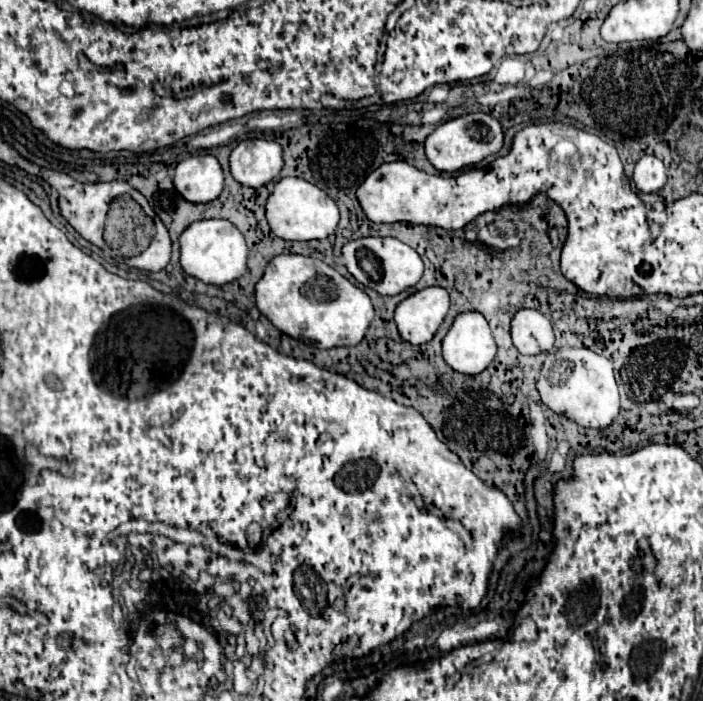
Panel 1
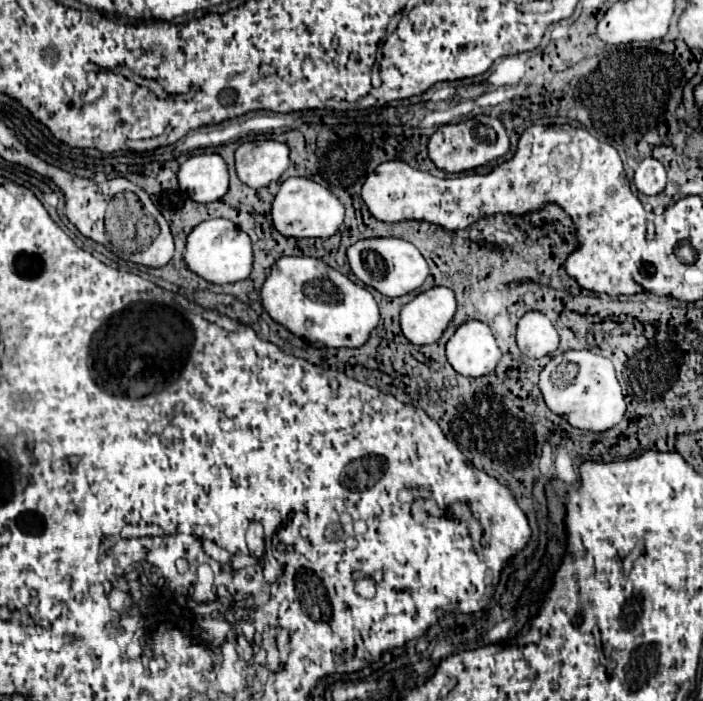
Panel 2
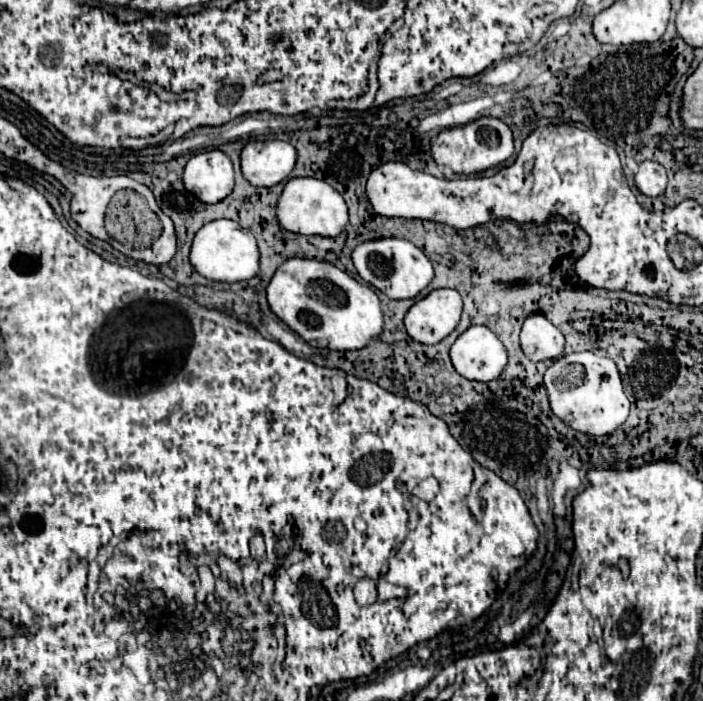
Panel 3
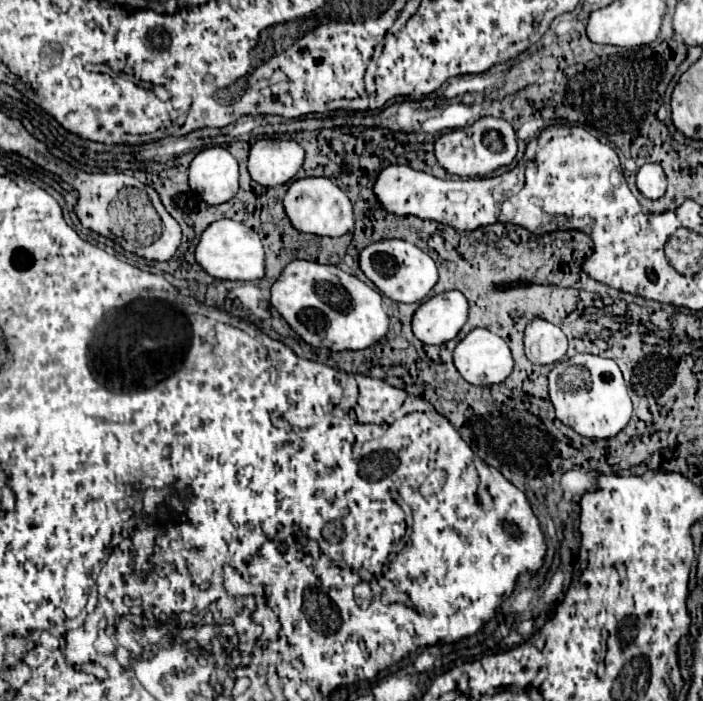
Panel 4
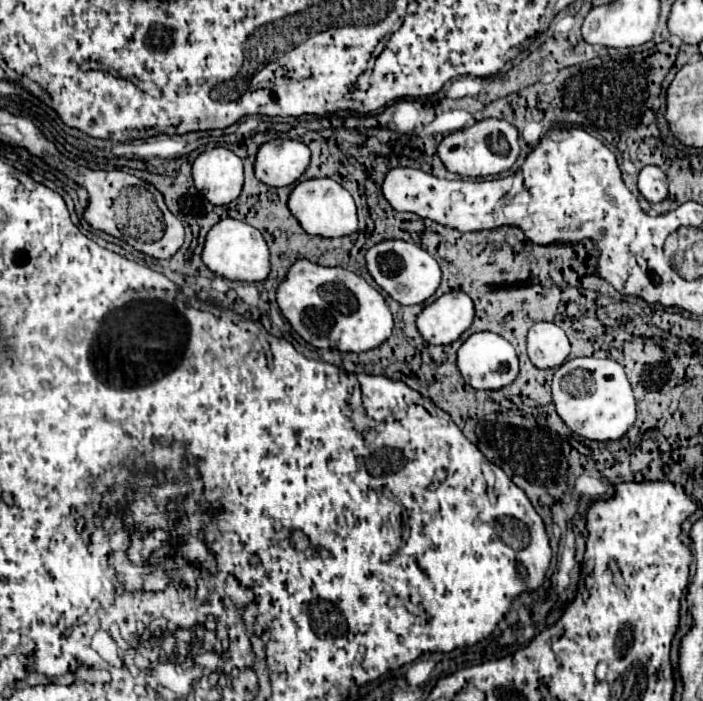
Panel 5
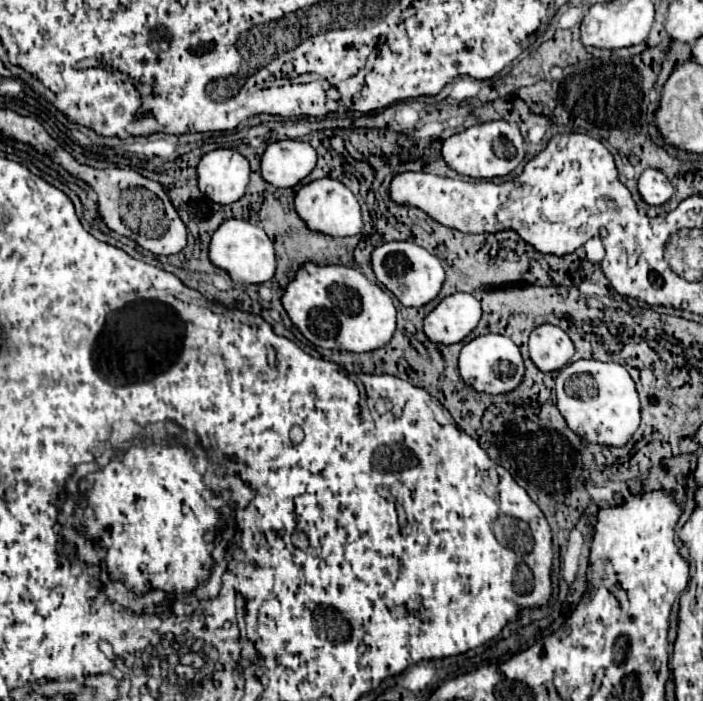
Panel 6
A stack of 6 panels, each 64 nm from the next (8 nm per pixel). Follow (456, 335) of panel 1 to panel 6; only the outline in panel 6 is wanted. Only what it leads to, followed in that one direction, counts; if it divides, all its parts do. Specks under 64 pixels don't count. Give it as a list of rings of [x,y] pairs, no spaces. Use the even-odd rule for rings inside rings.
[[[502,334],[478,336],[468,344],[464,344],[460,352],[460,376],[468,386],[472,386],[478,392],[488,392],[488,394],[512,392],[524,376],[520,350],[508,336],[502,336]]]

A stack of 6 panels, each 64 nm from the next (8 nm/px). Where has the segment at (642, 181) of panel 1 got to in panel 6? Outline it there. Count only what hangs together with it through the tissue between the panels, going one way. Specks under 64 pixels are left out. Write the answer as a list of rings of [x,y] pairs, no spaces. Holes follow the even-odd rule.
[[[646,168],[638,180],[638,190],[644,198],[644,202],[660,206],[664,202],[670,200],[672,196],[672,184],[668,182],[668,178],[654,168]]]

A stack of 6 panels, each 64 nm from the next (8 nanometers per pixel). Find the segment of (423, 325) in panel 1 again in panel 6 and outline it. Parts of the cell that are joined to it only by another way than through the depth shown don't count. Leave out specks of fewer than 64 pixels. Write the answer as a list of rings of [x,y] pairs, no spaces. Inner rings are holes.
[[[456,292],[440,300],[440,304],[426,314],[424,334],[436,344],[456,344],[464,340],[482,316],[480,302],[466,292]]]

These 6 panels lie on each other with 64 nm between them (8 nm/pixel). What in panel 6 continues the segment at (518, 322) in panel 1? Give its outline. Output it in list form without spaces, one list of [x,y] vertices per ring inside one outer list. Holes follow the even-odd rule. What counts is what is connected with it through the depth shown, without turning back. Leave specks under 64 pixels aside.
[[[542,324],[530,334],[530,358],[542,372],[558,370],[568,364],[574,354],[574,344],[568,334],[552,324]]]

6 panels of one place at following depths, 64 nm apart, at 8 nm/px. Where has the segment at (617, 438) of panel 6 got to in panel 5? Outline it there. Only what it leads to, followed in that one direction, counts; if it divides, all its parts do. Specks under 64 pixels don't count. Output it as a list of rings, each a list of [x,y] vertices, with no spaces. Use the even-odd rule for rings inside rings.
[[[572,358],[556,368],[552,400],[564,424],[588,440],[618,440],[636,420],[636,402],[622,366],[602,358]]]

